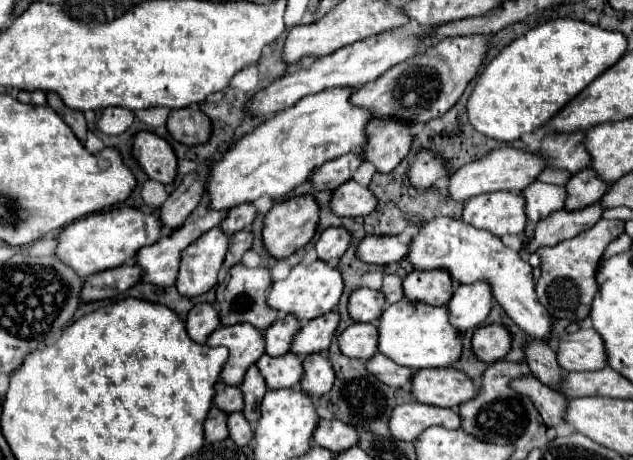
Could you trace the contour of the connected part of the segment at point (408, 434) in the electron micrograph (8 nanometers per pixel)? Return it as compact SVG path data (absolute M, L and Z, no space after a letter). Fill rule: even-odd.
M407 402L395 406L389 418L389 430L397 440L413 442L425 428L443 426L443 428L459 428L461 418L451 408L437 408L419 402Z

